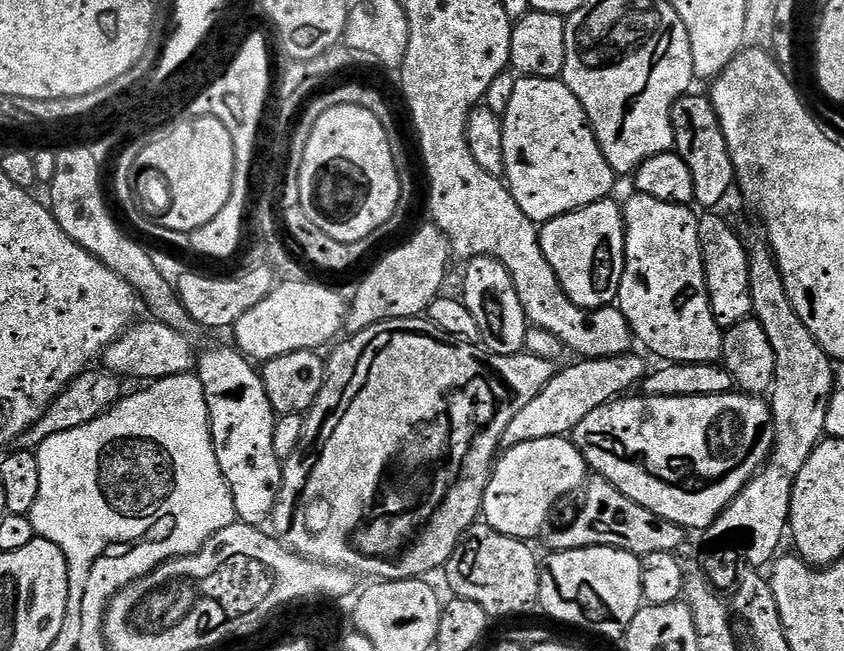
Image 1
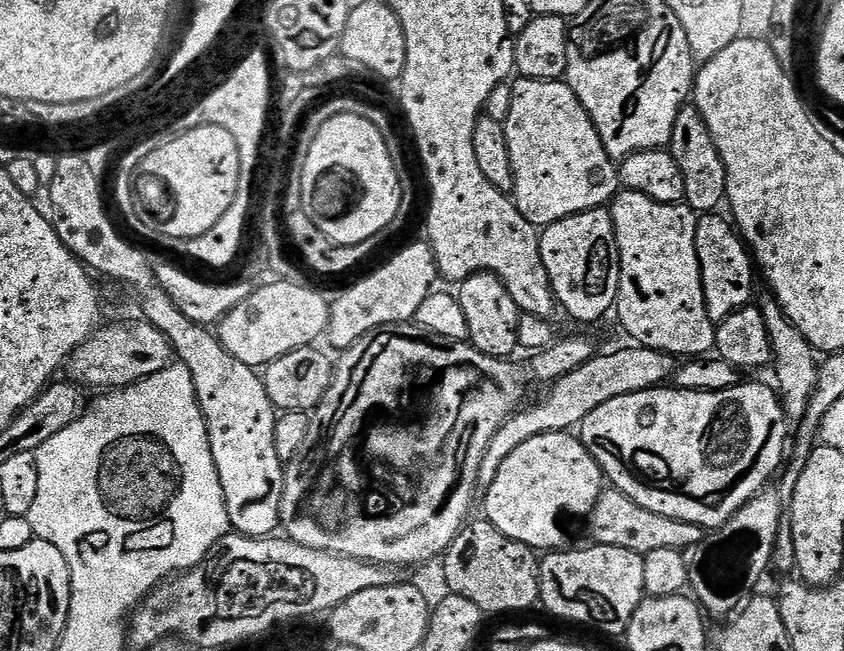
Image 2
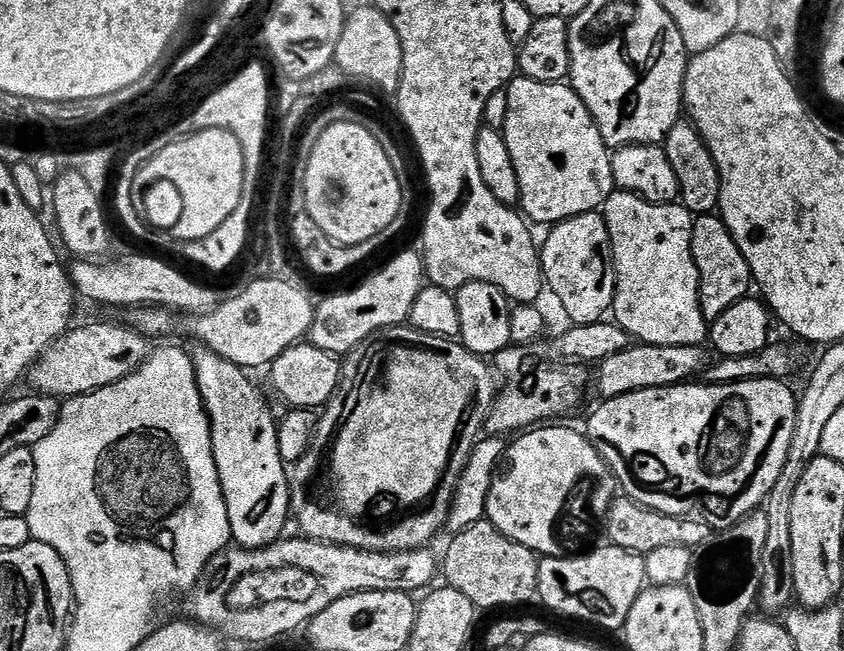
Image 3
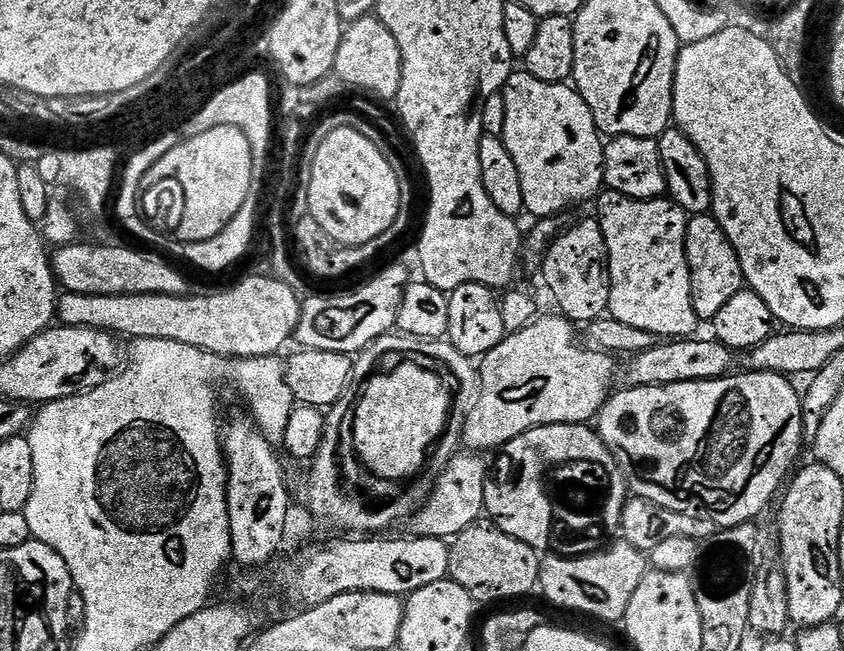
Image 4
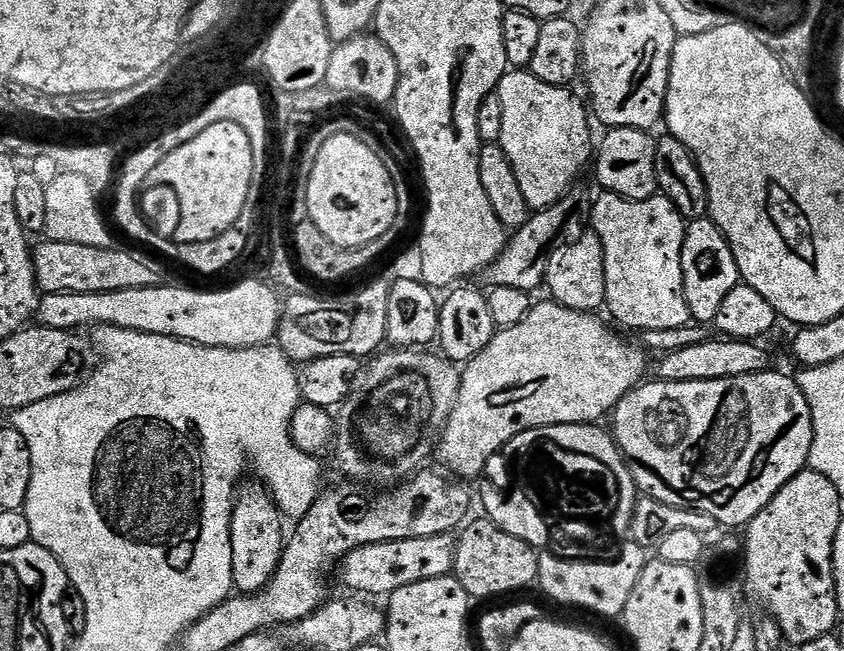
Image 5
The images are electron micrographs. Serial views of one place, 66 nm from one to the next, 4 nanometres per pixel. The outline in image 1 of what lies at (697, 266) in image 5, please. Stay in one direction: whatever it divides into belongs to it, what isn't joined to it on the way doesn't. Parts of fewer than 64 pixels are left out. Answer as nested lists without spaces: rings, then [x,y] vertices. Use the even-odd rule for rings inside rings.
[[[704,214],[700,216],[698,226],[698,242],[704,259],[706,286],[710,294],[710,306],[714,310],[714,318],[722,330],[730,326],[738,326],[738,322],[752,316],[750,302],[750,266],[745,241],[723,220],[720,214]]]

